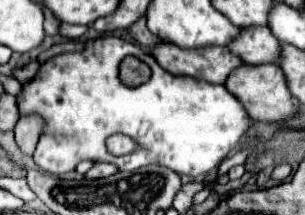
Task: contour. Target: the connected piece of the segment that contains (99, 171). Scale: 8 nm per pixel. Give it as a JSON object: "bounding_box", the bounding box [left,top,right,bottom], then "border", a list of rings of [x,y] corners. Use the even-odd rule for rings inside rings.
{"bounding_box":[87,163,119,179],"border":[[[95,163],[95,167],[91,171],[87,171],[87,179],[101,179],[101,177],[111,177],[115,175],[119,169],[111,163]]]}

